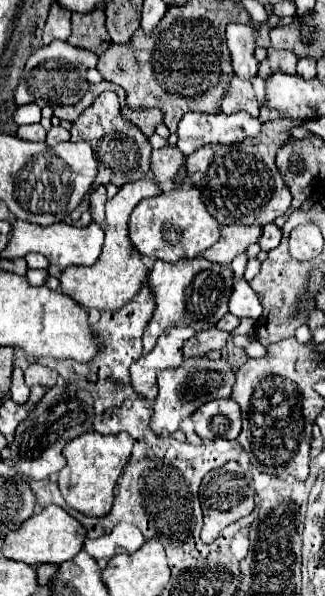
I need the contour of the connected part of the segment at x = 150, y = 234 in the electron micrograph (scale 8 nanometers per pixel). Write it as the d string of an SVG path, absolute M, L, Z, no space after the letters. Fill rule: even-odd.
M185 178L179 190L165 190L157 198L139 202L139 206L131 214L129 238L141 254L165 262L175 262L177 258L195 258L203 250L213 246L219 238L219 224L205 210L199 190L195 190L189 178Z

